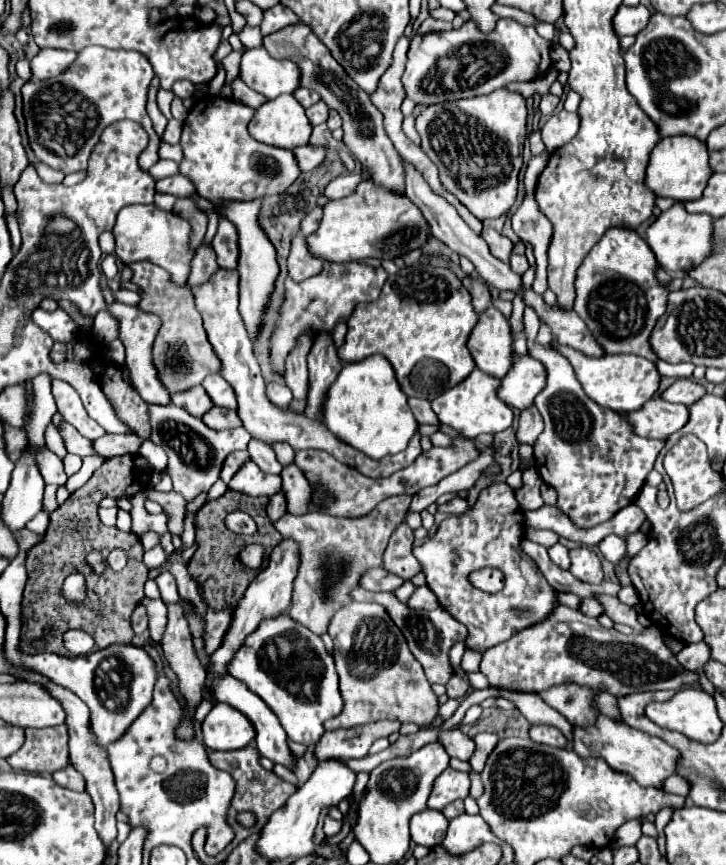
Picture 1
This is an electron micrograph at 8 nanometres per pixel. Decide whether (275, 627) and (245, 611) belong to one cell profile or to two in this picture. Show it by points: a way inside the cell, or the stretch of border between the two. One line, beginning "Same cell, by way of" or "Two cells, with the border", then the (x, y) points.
Two cells, with the border (228, 673), (228, 666), (235, 653), (242, 647), (243, 641), (254, 630), (257, 630), (264, 620), (277, 618), (287, 613)

